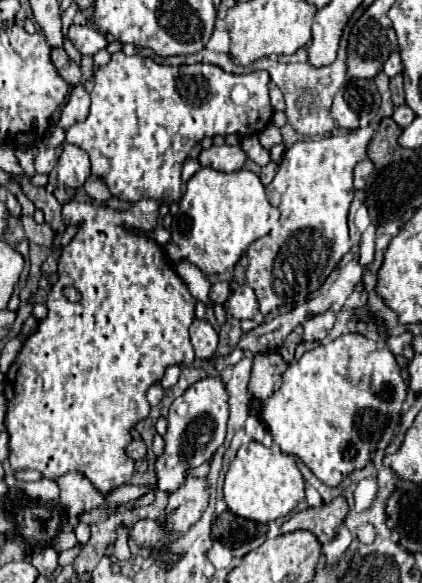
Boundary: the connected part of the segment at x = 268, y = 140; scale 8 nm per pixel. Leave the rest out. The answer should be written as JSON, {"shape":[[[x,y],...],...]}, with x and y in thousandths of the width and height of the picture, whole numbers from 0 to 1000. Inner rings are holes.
{"shape":[[[640,211],[640,214],[616,228],[611,238],[616,238],[616,245],[621,245],[630,256],[640,256],[640,252],[649,252],[649,249],[659,249],[659,245],[668,242],[668,232],[664,232],[664,221]]]}

